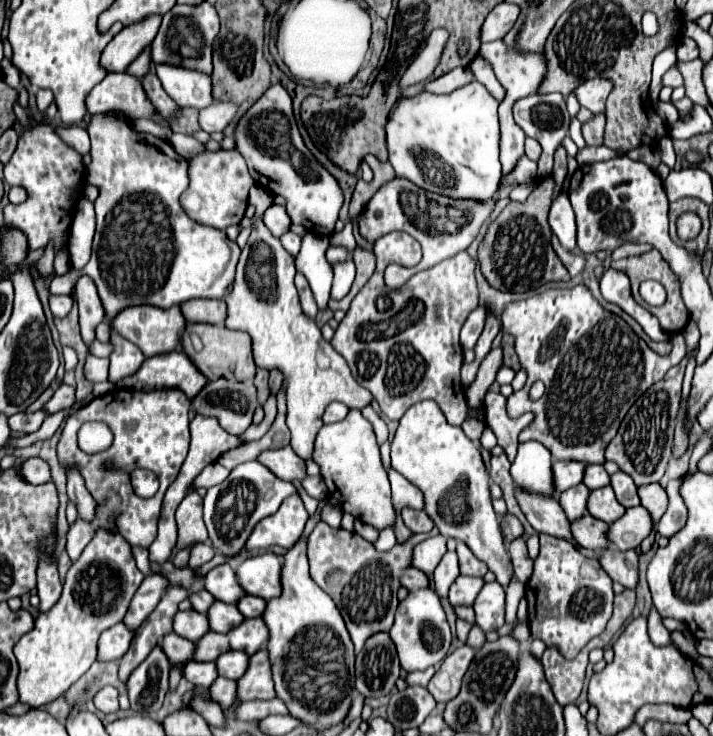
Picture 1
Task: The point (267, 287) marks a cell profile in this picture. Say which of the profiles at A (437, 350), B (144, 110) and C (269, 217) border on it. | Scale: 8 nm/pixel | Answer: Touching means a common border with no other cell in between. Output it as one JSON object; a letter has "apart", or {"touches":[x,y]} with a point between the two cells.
{"A":{"touches":[350,370]},"B":"apart","C":{"touches":[267,229]}}

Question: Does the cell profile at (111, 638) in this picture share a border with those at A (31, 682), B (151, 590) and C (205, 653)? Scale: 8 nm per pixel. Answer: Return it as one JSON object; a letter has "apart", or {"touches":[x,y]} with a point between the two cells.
{"A":{"touches":[100,636]},"B":{"touches":[127,627]},"C":"apart"}

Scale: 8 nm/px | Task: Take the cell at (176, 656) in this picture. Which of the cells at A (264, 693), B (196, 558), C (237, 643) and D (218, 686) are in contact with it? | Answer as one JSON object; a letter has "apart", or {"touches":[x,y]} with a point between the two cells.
{"A":"apart","B":"apart","C":"apart","D":"apart"}

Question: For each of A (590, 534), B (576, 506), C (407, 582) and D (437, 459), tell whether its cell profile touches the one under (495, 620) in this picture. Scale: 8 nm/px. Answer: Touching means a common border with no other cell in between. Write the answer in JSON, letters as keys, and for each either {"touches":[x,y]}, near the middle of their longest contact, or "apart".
{"A":"apart","B":"apart","C":"apart","D":{"touches":[500,584]}}

